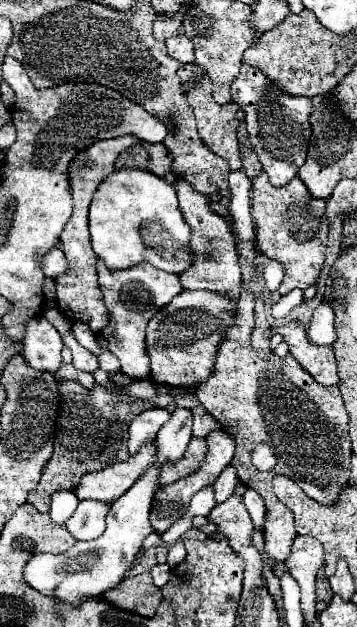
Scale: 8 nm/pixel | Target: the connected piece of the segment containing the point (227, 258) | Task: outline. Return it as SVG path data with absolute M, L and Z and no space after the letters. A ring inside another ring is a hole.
M184 180L174 182L174 186L178 190L178 200L180 200L180 212L184 212L182 216L192 230L190 240L188 240L188 250L192 254L192 266L178 276L180 284L184 290L220 292L220 294L226 294L228 298L232 298L232 302L238 302L242 276L240 276L240 262L238 262L232 230L230 230L228 222L224 222L218 214L212 214L212 210L208 210L208 198L194 192L186 184L188 182L184 182Z

